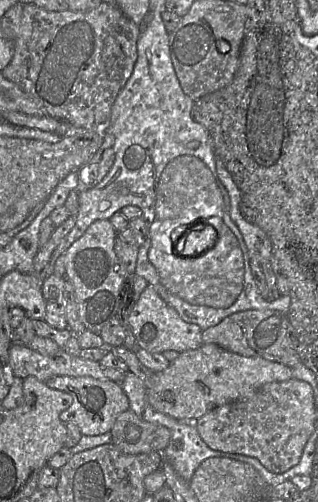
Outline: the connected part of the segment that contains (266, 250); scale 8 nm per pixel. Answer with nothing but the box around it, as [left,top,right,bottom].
[216,156,273,267]

